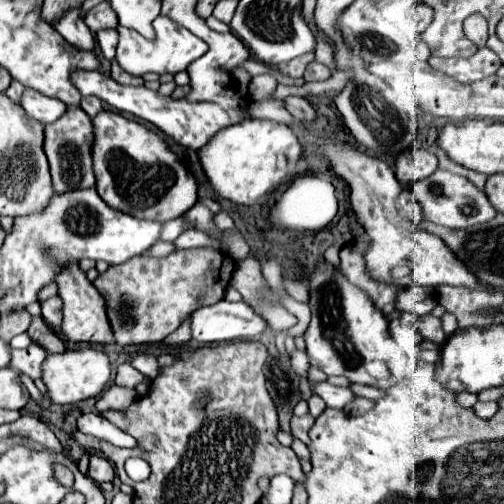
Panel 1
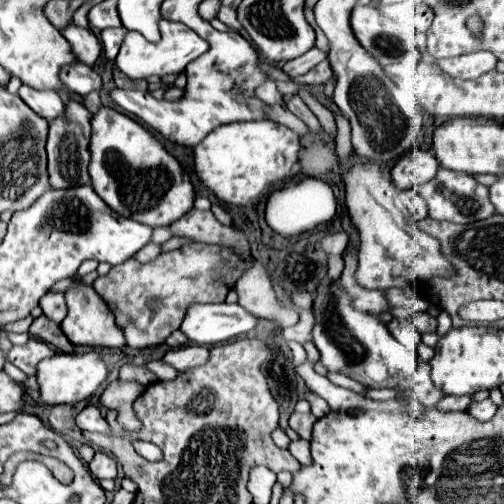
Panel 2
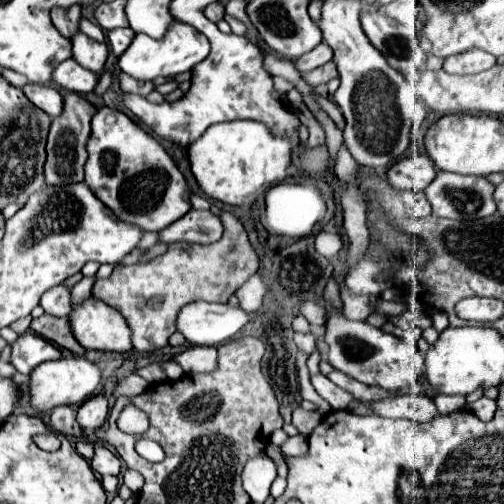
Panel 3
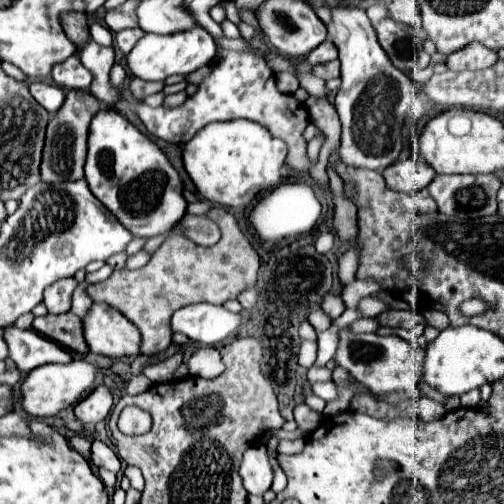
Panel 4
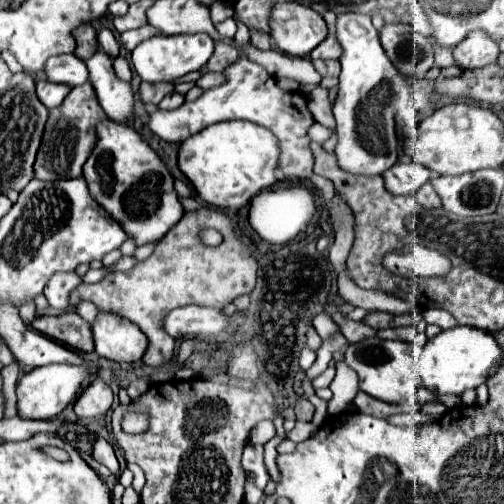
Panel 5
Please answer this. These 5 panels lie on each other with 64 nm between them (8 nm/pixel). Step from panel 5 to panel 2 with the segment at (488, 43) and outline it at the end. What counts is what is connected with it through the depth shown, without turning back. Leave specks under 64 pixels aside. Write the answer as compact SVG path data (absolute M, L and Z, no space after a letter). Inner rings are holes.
M474 52L468 56L436 60L436 64L442 72L446 72L452 78L460 78L460 80L476 80L482 74L494 70L496 62L498 62L498 58L492 52Z

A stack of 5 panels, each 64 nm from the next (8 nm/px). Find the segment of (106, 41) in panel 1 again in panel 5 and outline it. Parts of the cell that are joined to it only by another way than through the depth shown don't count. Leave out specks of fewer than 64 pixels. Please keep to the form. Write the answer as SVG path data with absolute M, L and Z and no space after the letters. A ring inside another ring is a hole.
M142 26L138 30L128 30L128 32L120 34L120 44L122 44L122 48L126 52L132 52L142 40L146 40L146 38L150 38L154 34L160 34L160 32L156 32L152 26Z

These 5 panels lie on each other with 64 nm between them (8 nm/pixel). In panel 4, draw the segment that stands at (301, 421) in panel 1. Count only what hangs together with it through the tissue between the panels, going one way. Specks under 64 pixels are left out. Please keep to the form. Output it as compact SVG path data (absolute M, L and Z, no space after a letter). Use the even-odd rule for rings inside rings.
M300 404L300 406L294 408L294 420L296 420L296 424L298 424L300 430L304 430L304 432L312 432L312 430L320 424L322 414L310 410L306 404Z

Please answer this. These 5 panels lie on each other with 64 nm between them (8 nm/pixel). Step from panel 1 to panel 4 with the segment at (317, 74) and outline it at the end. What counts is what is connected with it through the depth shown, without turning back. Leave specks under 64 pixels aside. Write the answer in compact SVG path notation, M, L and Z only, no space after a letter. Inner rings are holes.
M328 62L328 64L318 64L316 68L312 68L312 74L322 78L322 80L330 80L330 78L338 78L340 76L340 62Z

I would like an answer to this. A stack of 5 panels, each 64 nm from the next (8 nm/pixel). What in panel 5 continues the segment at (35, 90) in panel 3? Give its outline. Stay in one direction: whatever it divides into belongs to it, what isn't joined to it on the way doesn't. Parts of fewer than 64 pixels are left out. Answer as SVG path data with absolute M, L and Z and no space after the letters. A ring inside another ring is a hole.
M44 78L36 82L36 96L48 110L60 106L62 100L68 96L68 92L70 92L70 88L66 84L54 84Z

